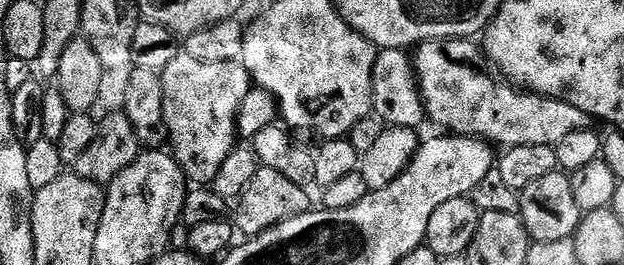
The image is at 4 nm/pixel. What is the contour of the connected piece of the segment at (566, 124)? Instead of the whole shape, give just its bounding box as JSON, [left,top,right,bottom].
[413,40,592,148]

